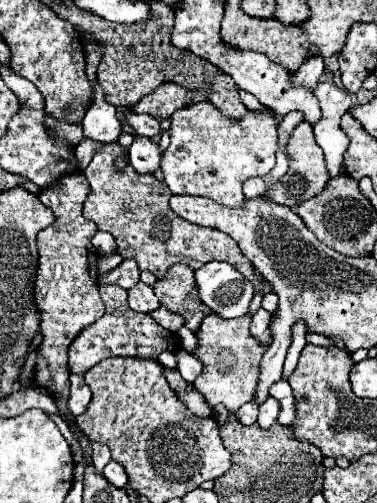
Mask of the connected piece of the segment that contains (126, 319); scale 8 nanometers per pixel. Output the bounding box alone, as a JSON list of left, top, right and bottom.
[68,283,180,375]

